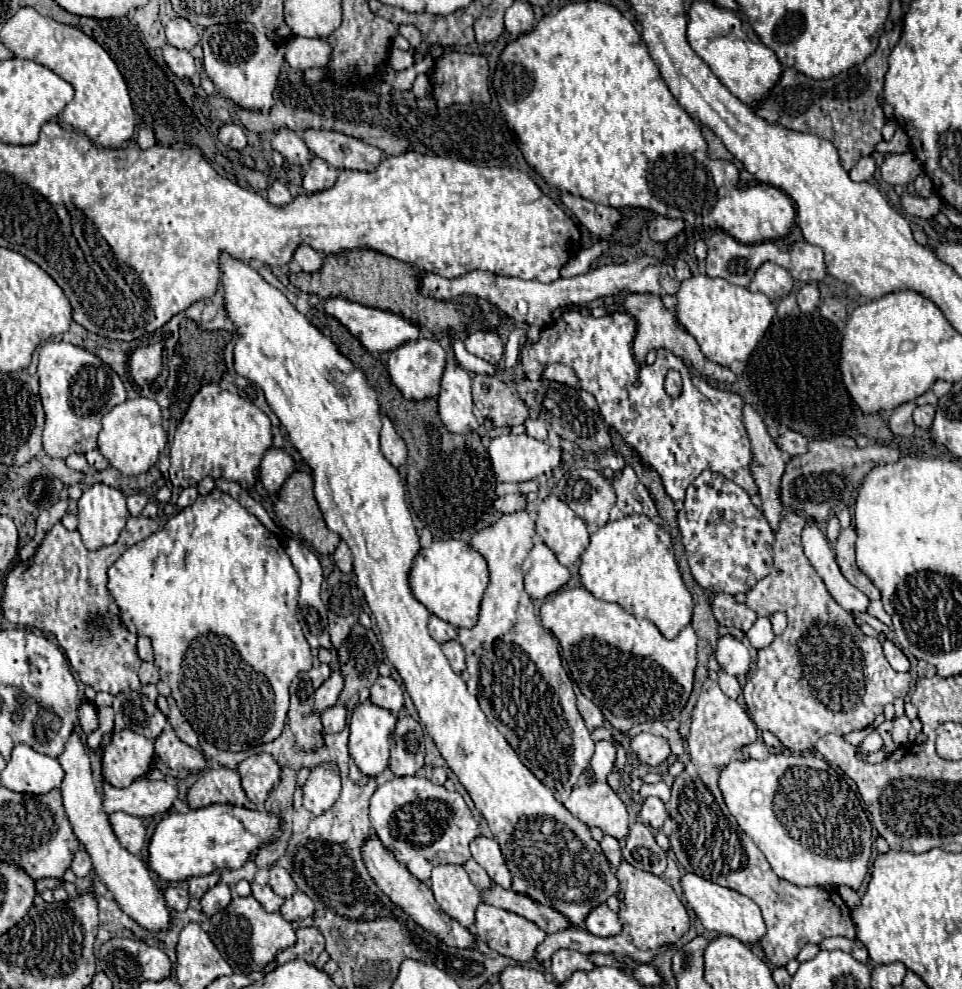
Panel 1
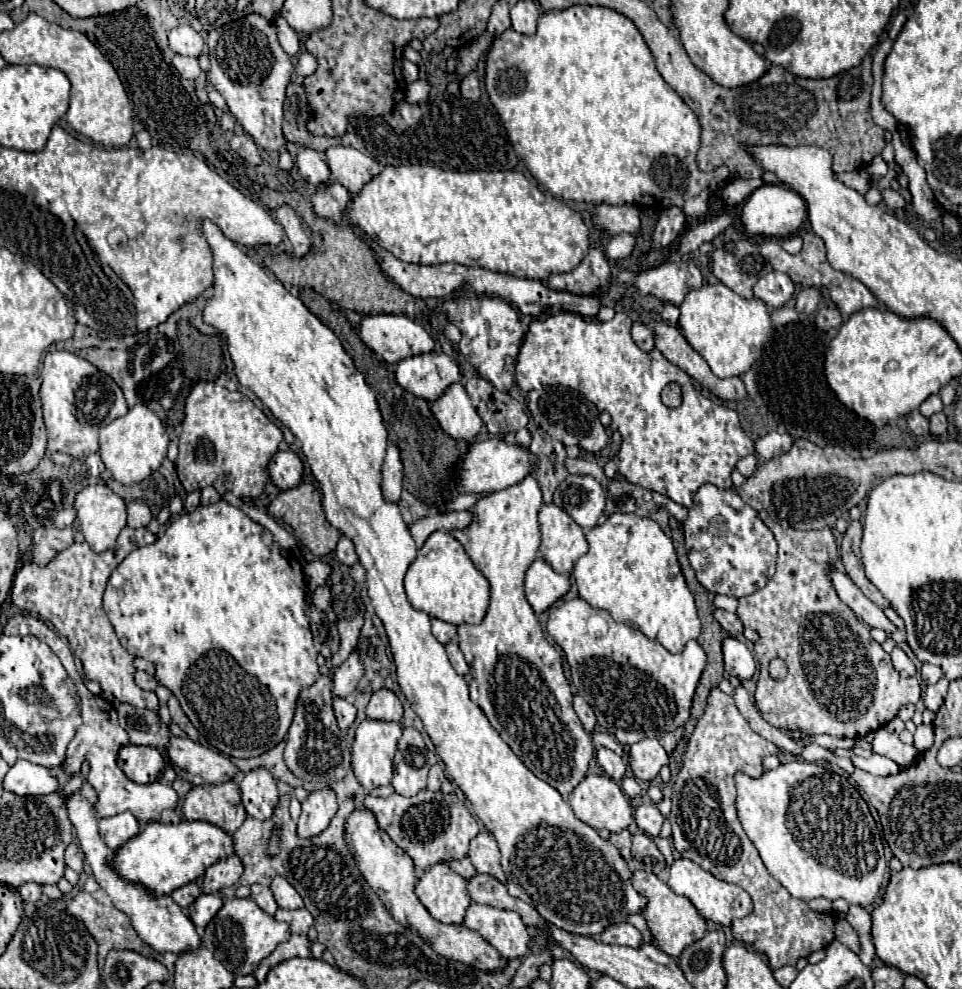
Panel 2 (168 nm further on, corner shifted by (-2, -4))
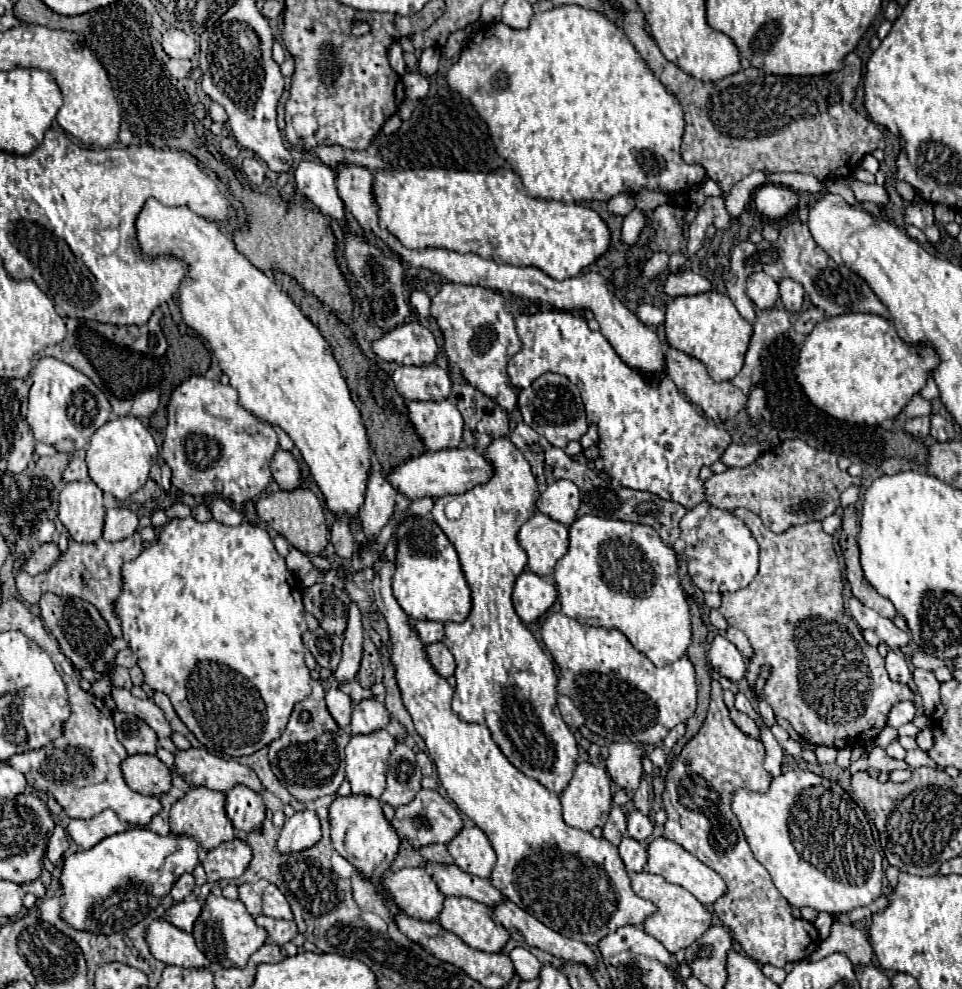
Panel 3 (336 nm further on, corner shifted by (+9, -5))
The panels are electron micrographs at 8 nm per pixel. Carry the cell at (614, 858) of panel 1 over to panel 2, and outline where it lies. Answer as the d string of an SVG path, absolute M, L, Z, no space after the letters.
M625 829L625 831L617 833L617 835L611 835L609 841L619 849L621 857L623 857L625 861L629 861L629 857L631 857L631 855L629 855L629 849L631 849L631 833Z

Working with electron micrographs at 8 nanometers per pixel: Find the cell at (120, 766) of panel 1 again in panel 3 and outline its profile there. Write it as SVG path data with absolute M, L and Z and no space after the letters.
M134 754L122 762L122 772L126 784L146 796L162 796L172 788L170 768L158 758L150 754Z

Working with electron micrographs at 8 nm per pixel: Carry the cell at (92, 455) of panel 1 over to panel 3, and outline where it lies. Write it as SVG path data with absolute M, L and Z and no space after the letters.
M74 456L66 470L62 472L64 482L76 482L76 480L88 480L88 468L86 462L80 456Z

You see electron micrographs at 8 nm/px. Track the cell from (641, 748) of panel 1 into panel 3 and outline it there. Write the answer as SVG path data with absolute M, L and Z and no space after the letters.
M630 742L610 744L606 770L618 788L624 788L626 792L634 792L642 776L642 750Z

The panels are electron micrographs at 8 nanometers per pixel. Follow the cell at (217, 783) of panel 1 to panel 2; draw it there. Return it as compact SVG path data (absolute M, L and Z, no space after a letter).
M225 781L219 785L193 787L183 803L183 817L189 821L209 821L235 833L247 817L239 785L235 781Z

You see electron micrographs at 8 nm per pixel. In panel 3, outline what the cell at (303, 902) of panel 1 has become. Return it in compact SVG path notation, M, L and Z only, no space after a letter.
M264 914L256 916L256 924L262 926L268 932L266 942L278 944L278 946L290 942L296 936L296 932L298 932L294 920L278 920L278 918L268 918Z

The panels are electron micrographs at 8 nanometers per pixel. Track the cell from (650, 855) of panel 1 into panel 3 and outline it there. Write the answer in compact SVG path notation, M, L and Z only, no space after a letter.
M624 836L618 846L618 852L620 852L620 858L628 872L642 872L646 868L646 860L648 860L646 848L640 842L636 842L634 838Z

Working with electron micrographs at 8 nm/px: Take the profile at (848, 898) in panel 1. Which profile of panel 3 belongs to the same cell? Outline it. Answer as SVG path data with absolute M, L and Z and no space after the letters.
M844 922L832 924L828 942L822 942L808 960L816 962L834 952L846 954L854 966L860 966L860 964L868 966L872 960L872 946L868 938L860 930L856 930L852 924L844 924Z

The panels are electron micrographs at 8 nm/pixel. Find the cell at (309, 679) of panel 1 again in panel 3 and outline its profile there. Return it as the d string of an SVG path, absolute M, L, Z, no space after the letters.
M312 680L312 694L294 706L290 722L282 736L268 744L268 760L272 772L284 784L284 788L300 802L312 802L326 794L336 794L344 772L344 748L350 734L340 730L340 726L330 716L324 704L324 688L320 680Z

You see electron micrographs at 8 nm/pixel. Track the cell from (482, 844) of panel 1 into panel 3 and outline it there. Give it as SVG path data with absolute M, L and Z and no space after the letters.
M478 826L462 828L448 842L448 852L460 870L478 878L490 878L496 854L490 840Z

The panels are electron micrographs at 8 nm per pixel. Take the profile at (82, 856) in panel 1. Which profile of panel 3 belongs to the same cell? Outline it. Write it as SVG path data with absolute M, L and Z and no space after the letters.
M56 824L56 828L54 828L54 832L52 832L52 836L50 836L50 840L48 840L48 848L46 848L46 858L52 862L52 864L56 864L62 856L64 856L64 852L68 850L68 838L66 838L66 830L62 828L62 826L58 826Z

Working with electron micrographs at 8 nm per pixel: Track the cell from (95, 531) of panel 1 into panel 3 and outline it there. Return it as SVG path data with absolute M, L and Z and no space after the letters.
M92 480L66 484L58 496L58 518L76 542L96 542L104 528L102 490Z

